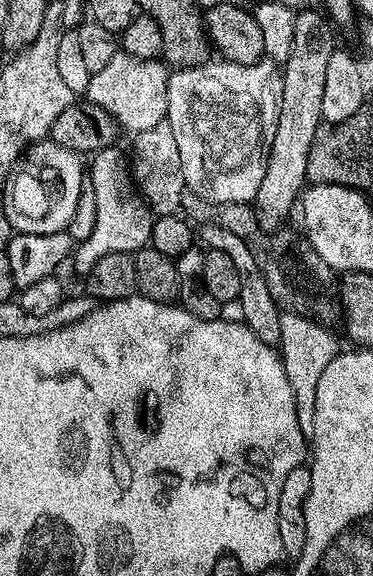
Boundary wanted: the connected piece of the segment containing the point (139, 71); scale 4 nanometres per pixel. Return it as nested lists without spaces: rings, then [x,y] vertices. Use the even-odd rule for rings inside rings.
[[[116,52],[106,68],[93,73],[86,98],[89,103],[105,109],[121,131],[148,130],[168,117],[169,73],[169,67],[163,61],[154,58],[138,60],[129,54]]]

